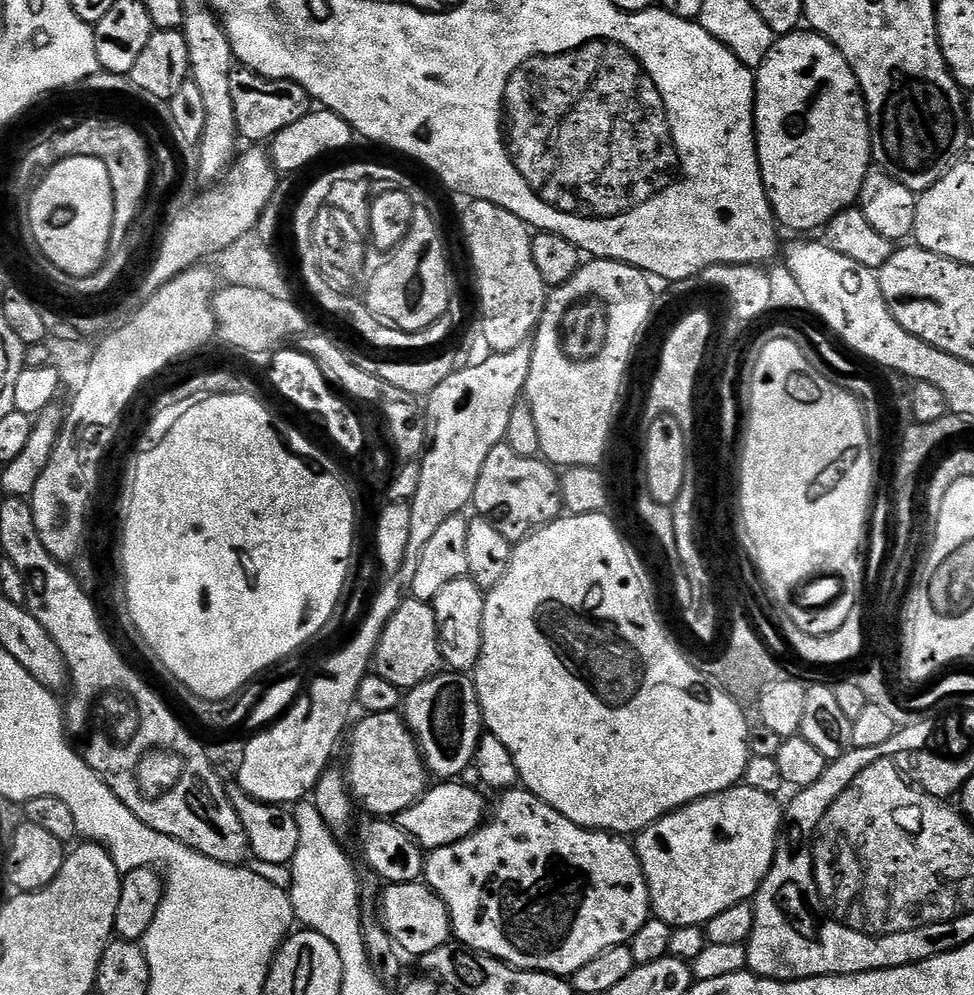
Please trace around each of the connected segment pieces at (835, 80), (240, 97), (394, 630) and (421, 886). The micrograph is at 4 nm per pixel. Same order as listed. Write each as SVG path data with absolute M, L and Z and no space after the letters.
M797 30L794 32L789 32L787 36L779 37L773 43L770 54L766 54L766 58L761 62L760 67L755 69L754 75L756 77L756 153L758 154L758 162L760 163L760 173L762 174L762 182L764 183L764 189L768 195L768 201L772 207L772 214L776 217L777 221L781 225L784 224L789 228L790 231L796 232L792 234L812 234L812 232L817 228L817 230L823 229L828 225L833 218L839 214L842 210L853 207L859 201L860 191L862 190L862 182L866 178L866 174L870 171L870 165L873 163L872 159L872 132L868 128L868 108L864 104L864 95L860 93L860 84L856 80L855 74L850 70L850 66L846 62L846 58L842 58L842 54L827 40L826 37L820 36L817 32L811 30Z
M243 66L237 67L230 74L230 99L234 101L236 130L241 141L271 141L272 137L286 130L286 126L294 126L294 122L307 116L310 111L310 97L306 90L302 90L302 86L289 80L260 76Z
M411 598L404 600L402 606L398 606L394 618L386 622L386 630L382 630L382 638L378 642L374 657L375 675L386 678L386 682L398 689L407 690L426 682L444 667L438 622L434 618L431 603Z
M423 882L415 884L388 884L379 897L379 915L384 921L386 930L396 939L396 946L401 953L408 952L413 958L430 954L430 950L438 950L438 946L449 943L453 939L452 919L448 907L433 888Z

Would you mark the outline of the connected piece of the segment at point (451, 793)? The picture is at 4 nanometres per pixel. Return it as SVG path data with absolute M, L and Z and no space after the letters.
M436 782L429 787L424 793L424 797L418 802L414 802L414 806L407 808L398 818L400 829L406 834L410 834L410 838L414 838L420 844L421 848L431 850L441 848L442 846L450 846L454 842L458 842L462 838L466 838L470 834L474 834L479 830L480 825L485 823L486 808L484 812L484 796L483 791L471 788L459 782Z

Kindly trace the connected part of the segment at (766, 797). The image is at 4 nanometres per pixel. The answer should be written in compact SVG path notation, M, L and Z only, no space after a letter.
M743 786L727 788L713 796L690 802L676 812L668 812L658 822L635 837L636 857L648 883L652 899L651 915L672 925L706 926L722 910L751 901L762 886L776 857L776 846L782 835L782 804L777 797Z

